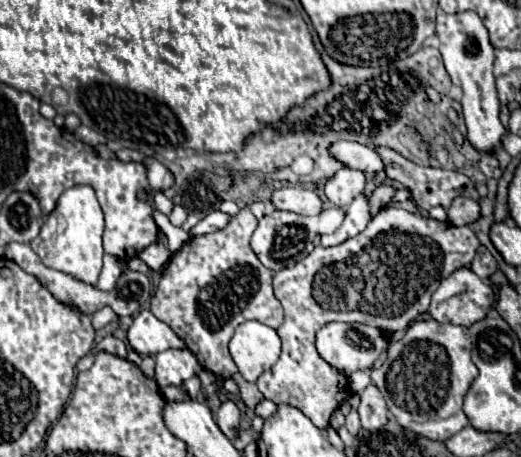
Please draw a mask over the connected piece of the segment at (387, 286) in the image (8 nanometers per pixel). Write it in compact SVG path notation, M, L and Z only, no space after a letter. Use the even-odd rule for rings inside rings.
M384 207L360 235L336 247L316 247L304 261L274 273L274 295L284 309L284 323L278 327L282 353L278 363L258 377L256 385L260 393L274 403L290 403L298 407L316 427L328 427L332 411L348 397L350 387L348 379L340 371L320 359L314 347L316 331L330 321L364 323L384 333L404 331L418 315L428 311L430 297L444 277L460 267L470 267L478 247L480 241L470 227L454 227L450 223L440 223L432 217L422 217L398 207Z

